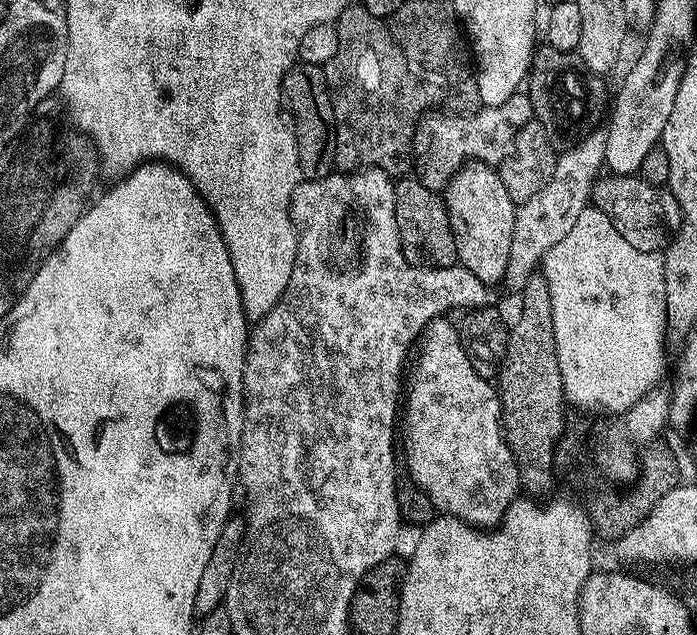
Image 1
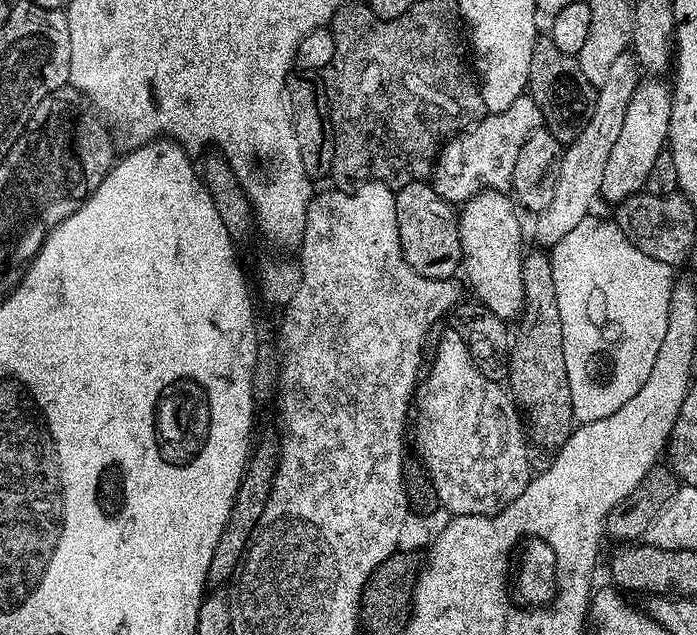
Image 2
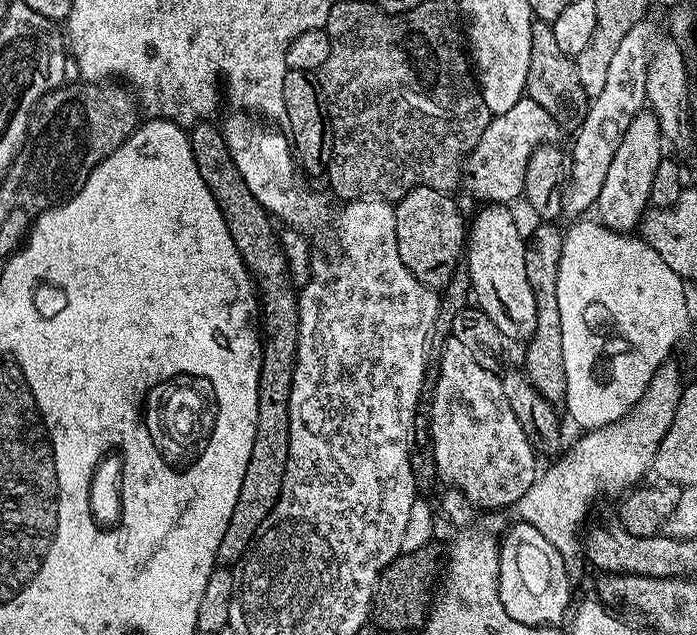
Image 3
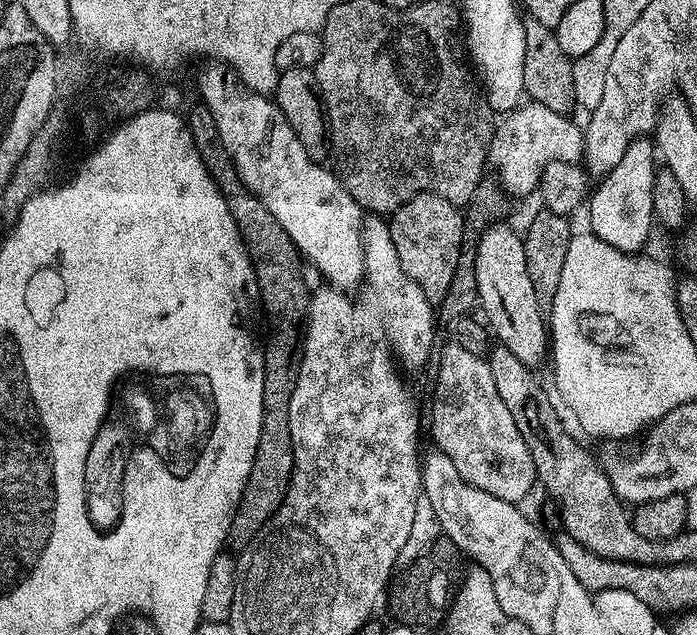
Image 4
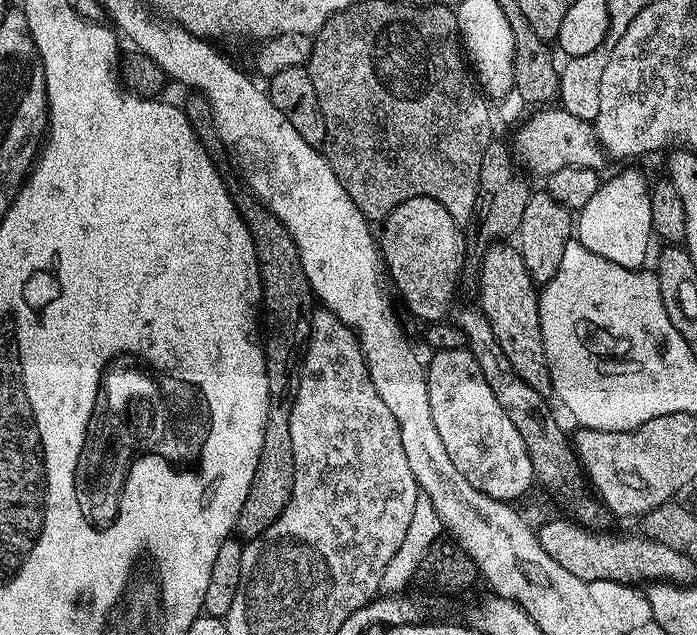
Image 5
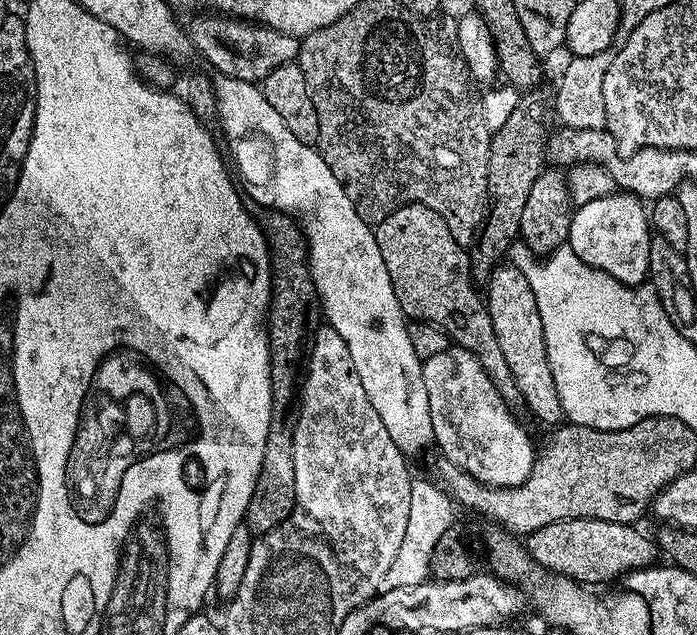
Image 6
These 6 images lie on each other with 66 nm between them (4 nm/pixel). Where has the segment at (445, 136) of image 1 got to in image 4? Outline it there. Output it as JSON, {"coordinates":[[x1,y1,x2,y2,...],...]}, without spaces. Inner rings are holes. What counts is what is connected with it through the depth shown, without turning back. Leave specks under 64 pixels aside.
{"coordinates":[[536,101,519,105,501,119,502,124,493,129,487,161,498,173,494,174,507,195,514,197,533,193,539,187,542,170,550,162,577,163,583,157,583,129,570,119,569,115,547,109]]}

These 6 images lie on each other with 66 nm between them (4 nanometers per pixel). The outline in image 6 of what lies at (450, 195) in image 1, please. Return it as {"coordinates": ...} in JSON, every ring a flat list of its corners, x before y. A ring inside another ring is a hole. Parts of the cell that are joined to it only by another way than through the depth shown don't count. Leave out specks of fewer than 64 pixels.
{"coordinates":[[497,266,486,283,486,289,490,322,494,326,494,334,498,334,498,346,502,346,502,354,510,365,510,374,514,374,523,407,528,407,533,418,547,426,559,425,565,419,565,414,558,398,558,386,554,386,554,374,550,374,542,318,538,314,538,302,534,302,534,290,530,290,530,282,519,267]]}

